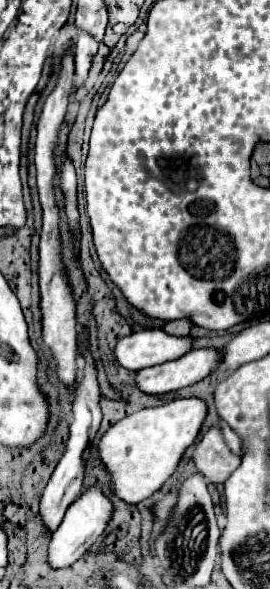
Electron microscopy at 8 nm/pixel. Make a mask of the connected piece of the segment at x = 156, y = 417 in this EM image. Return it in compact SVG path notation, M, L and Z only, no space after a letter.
M188 397L174 399L162 407L136 411L110 427L100 439L98 449L100 459L112 473L116 495L126 503L140 503L152 497L174 475L182 455L196 441L206 415L206 401L198 397Z

